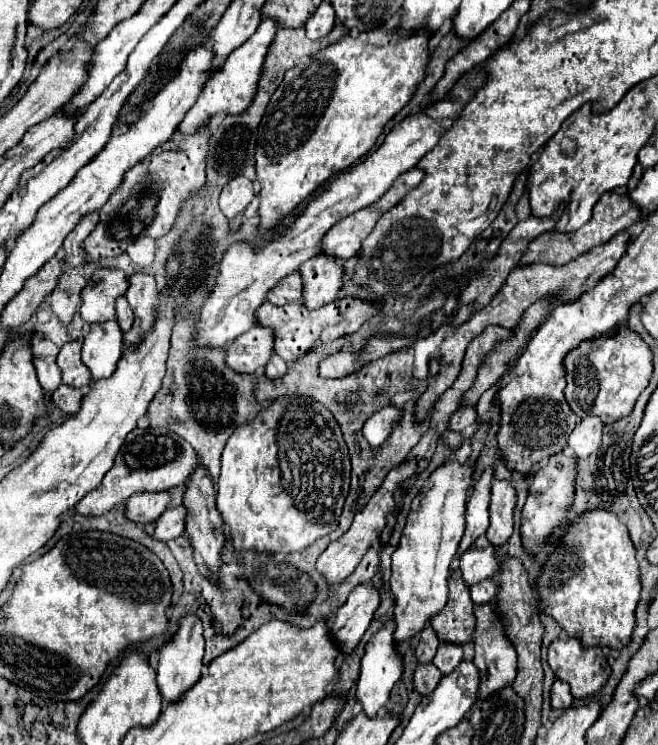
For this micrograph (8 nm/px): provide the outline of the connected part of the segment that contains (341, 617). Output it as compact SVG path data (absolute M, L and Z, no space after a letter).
M361 583L349 593L347 603L337 611L335 621L331 623L331 635L337 643L341 643L345 655L353 653L353 649L361 641L379 603L381 591L377 591L377 587L373 585L369 587L367 583Z

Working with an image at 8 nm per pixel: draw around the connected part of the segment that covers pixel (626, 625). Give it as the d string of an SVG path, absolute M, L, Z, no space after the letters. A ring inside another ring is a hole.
M591 511L579 519L575 519L559 543L559 549L551 555L545 565L543 575L539 577L539 593L541 603L549 615L573 637L579 635L585 647L609 647L623 649L631 643L631 635L635 629L635 609L641 595L641 571L635 559L635 547L629 539L629 531L623 523L619 523L617 515L607 511Z

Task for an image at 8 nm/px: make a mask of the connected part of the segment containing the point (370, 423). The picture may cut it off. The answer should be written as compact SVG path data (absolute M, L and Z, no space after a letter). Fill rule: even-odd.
M383 407L381 411L373 413L363 427L363 437L373 449L379 449L391 435L393 427L399 425L403 415L401 407Z

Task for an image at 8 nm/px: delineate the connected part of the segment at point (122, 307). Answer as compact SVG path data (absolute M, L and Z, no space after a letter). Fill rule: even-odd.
M125 297L117 299L115 311L117 311L117 321L119 321L121 331L129 331L129 329L133 327L133 319L135 319L135 317L133 317L133 311L131 311L131 307L129 307L129 303L127 303Z

